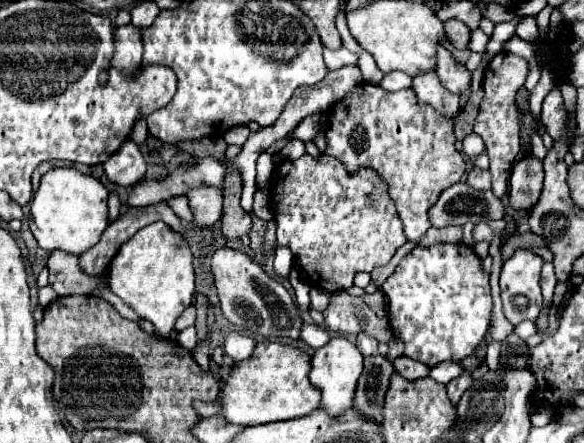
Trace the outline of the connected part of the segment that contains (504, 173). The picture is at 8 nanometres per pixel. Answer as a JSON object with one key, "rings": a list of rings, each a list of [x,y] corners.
{"rings":[[[512,53],[496,55],[486,73],[484,73],[484,97],[472,127],[472,133],[482,137],[486,153],[490,157],[490,173],[492,173],[492,191],[496,197],[502,197],[508,189],[508,177],[516,155],[520,153],[520,125],[518,125],[518,111],[516,111],[516,93],[524,85],[528,75],[528,63]]]}

